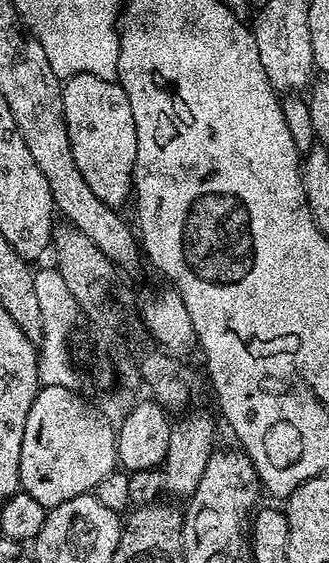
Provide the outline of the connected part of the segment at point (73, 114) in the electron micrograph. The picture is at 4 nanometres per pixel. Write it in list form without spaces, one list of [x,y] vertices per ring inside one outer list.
[[[76,74],[63,83],[62,101],[72,158],[76,158],[76,166],[92,194],[111,206],[119,206],[129,196],[131,199],[136,184],[138,131],[128,94],[121,84],[96,74]]]

